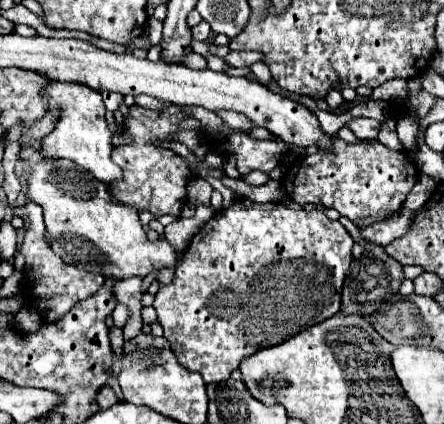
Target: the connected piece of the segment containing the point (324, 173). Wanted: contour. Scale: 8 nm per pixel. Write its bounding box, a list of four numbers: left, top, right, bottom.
[282,138,418,228]

